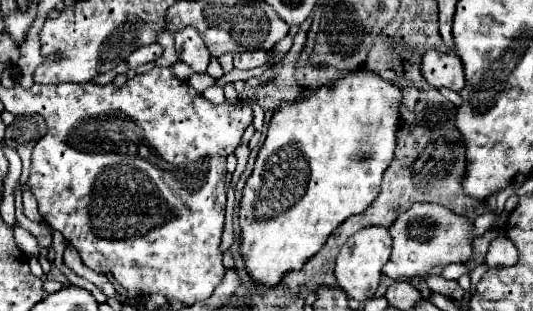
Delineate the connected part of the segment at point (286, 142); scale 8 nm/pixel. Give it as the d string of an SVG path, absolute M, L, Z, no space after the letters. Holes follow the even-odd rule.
M348 71L338 81L326 87L318 87L308 91L306 97L298 101L284 101L274 111L274 117L268 125L268 135L260 153L256 157L254 171L246 181L240 203L240 227L242 227L242 255L246 261L248 273L260 285L274 285L280 277L292 269L302 269L306 259L316 255L328 235L350 215L366 211L372 201L380 193L380 181L386 173L394 149L398 143L400 131L400 105L402 105L402 89L388 79L382 79L374 71ZM278 147L298 147L302 155L306 155L306 163L310 163L310 183L306 183L306 191L302 191L302 199L294 203L294 207L286 207L282 215L274 215L274 219L254 219L254 203L258 203L258 191L262 191L262 167L266 167L266 159L278 151Z

